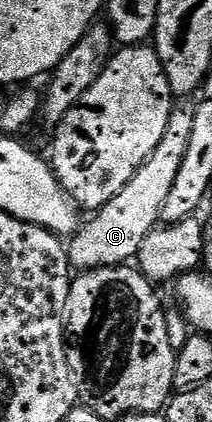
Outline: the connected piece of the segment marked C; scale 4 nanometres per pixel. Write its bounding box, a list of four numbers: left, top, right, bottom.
[66,104,196,272]

